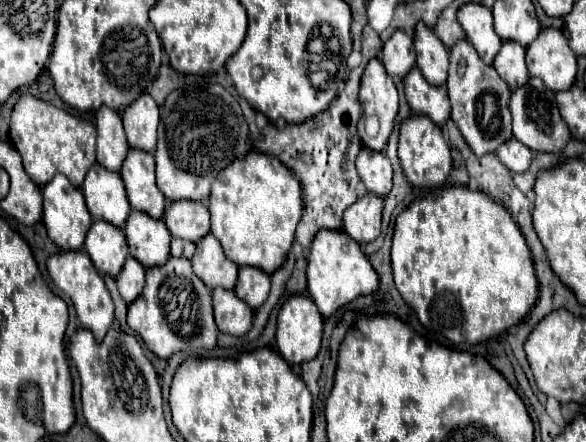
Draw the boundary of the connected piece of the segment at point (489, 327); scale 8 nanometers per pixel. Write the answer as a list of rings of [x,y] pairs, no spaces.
[[[451,186],[451,188],[443,188],[435,194],[417,199],[412,202],[396,219],[394,234],[391,244],[391,260],[393,260],[393,276],[395,276],[395,286],[399,290],[399,294],[403,296],[403,300],[415,310],[419,322],[445,336],[447,340],[451,340],[453,344],[479,344],[485,342],[505,330],[509,330],[511,326],[515,326],[517,322],[521,322],[531,308],[537,302],[537,290],[539,290],[539,282],[535,276],[535,268],[533,268],[533,260],[531,260],[531,252],[529,246],[525,244],[525,238],[517,226],[517,222],[513,220],[513,216],[507,212],[507,208],[503,208],[501,204],[493,202],[487,194],[483,192],[475,192],[469,190],[467,186]]]

